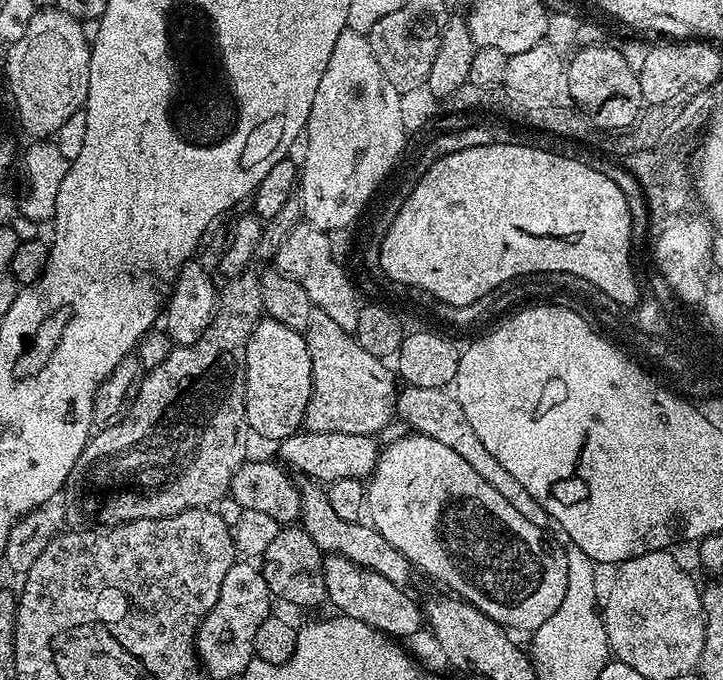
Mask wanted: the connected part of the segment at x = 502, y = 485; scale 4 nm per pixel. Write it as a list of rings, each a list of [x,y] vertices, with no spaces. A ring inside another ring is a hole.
[[[401,387],[396,398],[396,416],[402,423],[409,424],[413,433],[434,438],[434,442],[442,442],[442,446],[450,446],[454,454],[470,462],[470,466],[474,466],[474,470],[478,470],[478,474],[482,474],[482,478],[486,478],[486,482],[490,482],[490,486],[494,486],[494,490],[498,490],[498,494],[502,494],[502,498],[506,498],[506,502],[510,502],[510,506],[514,506],[522,518],[545,530],[553,527],[546,510],[542,510],[542,506],[538,506],[538,502],[526,494],[522,482],[518,482],[518,478],[514,478],[514,474],[510,474],[510,470],[506,470],[506,466],[502,466],[502,462],[498,462],[498,458],[486,450],[478,434],[474,434],[474,426],[466,422],[466,414],[451,391],[443,388]]]

